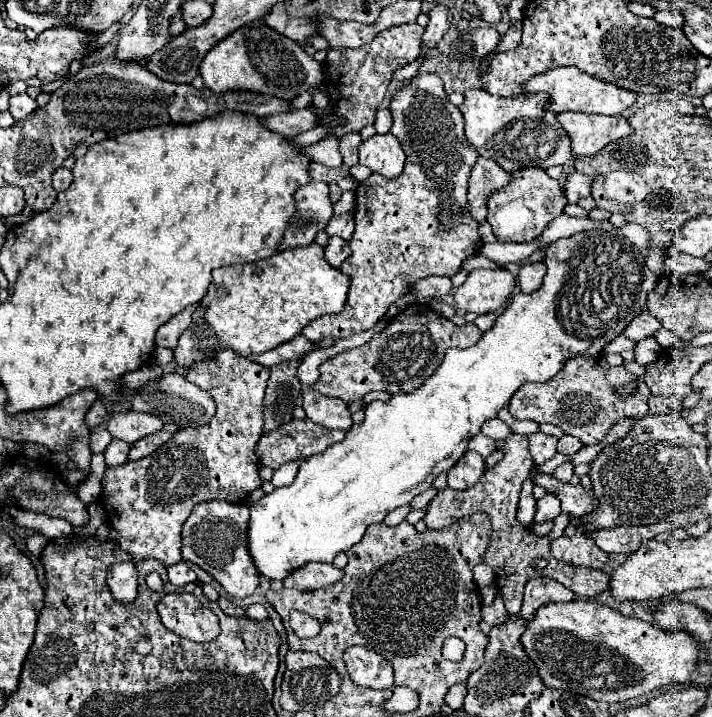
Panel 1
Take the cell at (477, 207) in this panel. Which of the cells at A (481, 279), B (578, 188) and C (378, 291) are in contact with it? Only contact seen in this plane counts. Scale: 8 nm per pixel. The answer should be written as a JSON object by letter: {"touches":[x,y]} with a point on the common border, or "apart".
{"A":"apart","B":"apart","C":{"touches":[467,192]}}

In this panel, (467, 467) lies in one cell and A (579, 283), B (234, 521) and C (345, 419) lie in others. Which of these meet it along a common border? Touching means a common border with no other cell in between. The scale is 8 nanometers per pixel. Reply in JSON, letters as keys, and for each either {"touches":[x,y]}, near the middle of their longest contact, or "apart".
{"A":{"touches":[457,462]},"B":"apart","C":"apart"}

